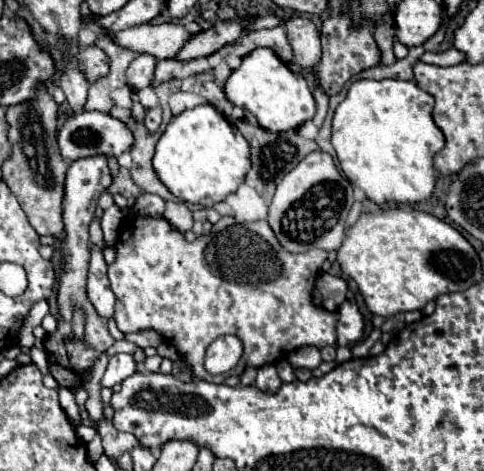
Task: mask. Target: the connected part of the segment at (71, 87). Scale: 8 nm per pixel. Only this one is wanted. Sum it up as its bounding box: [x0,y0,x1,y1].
[59,62,89,114]

